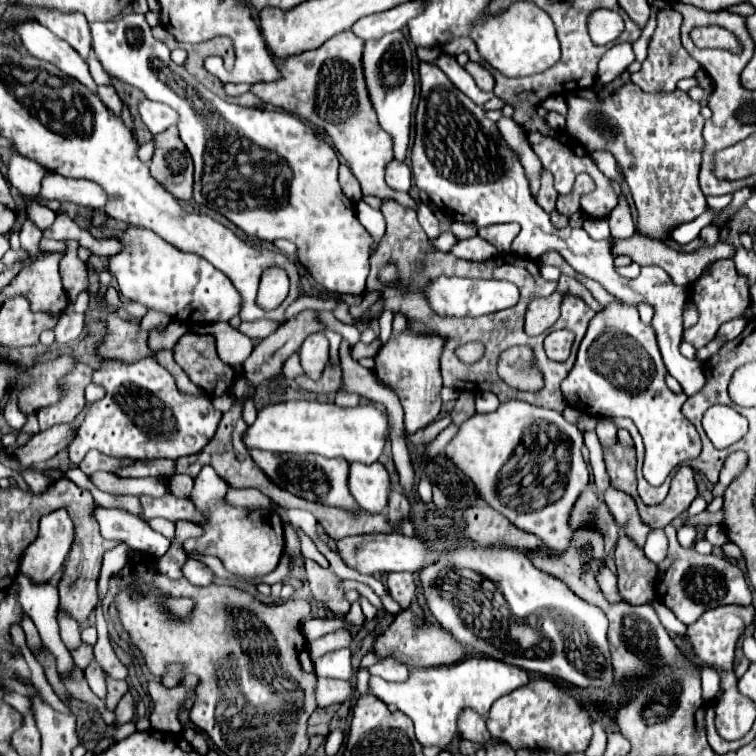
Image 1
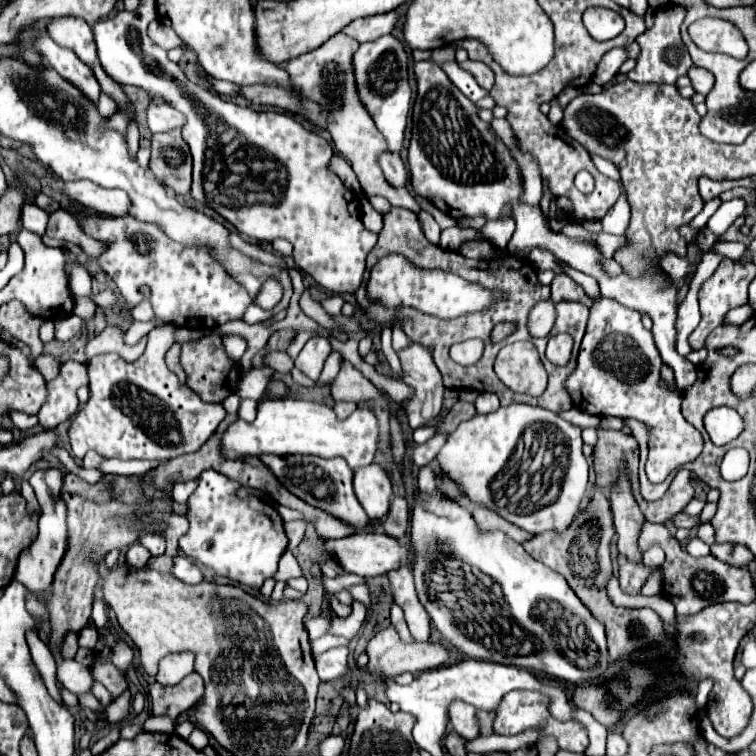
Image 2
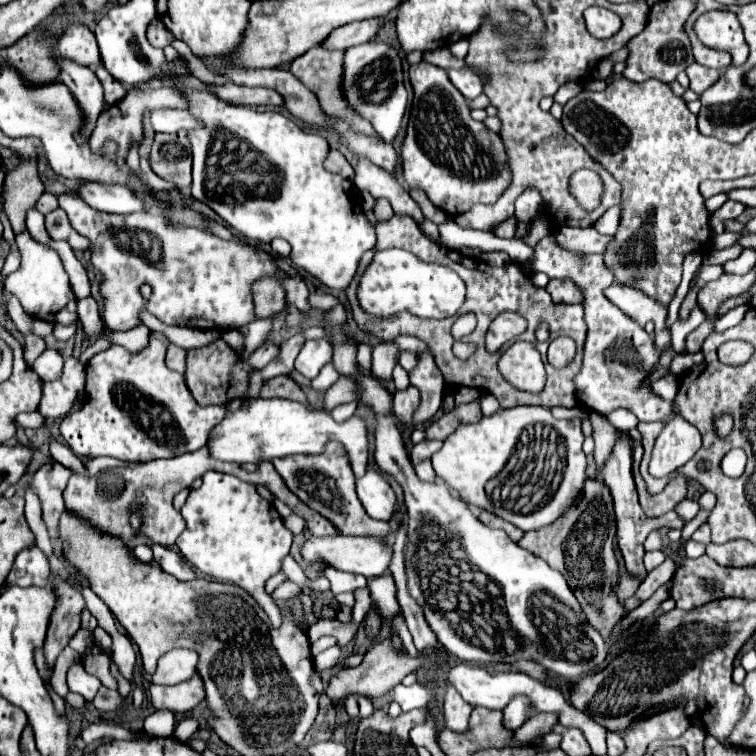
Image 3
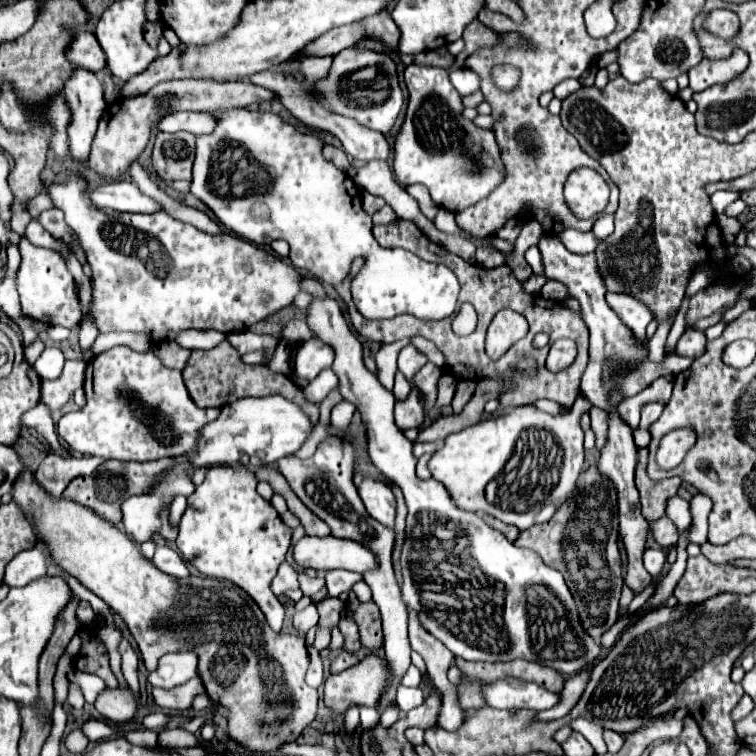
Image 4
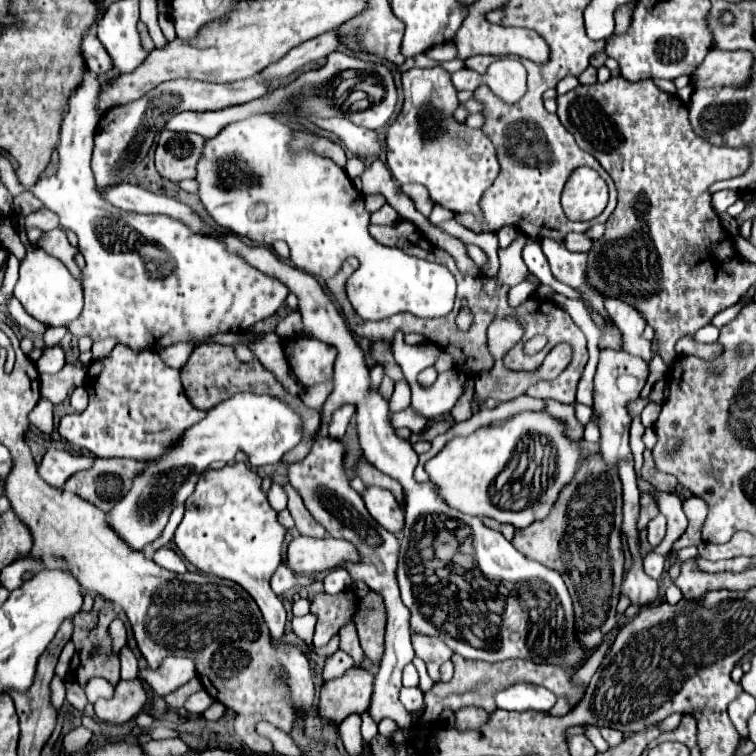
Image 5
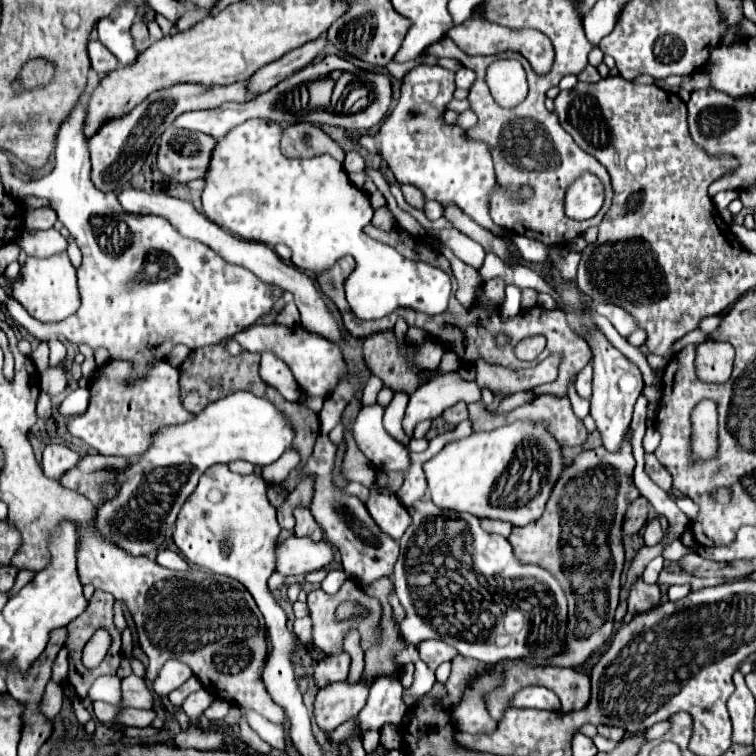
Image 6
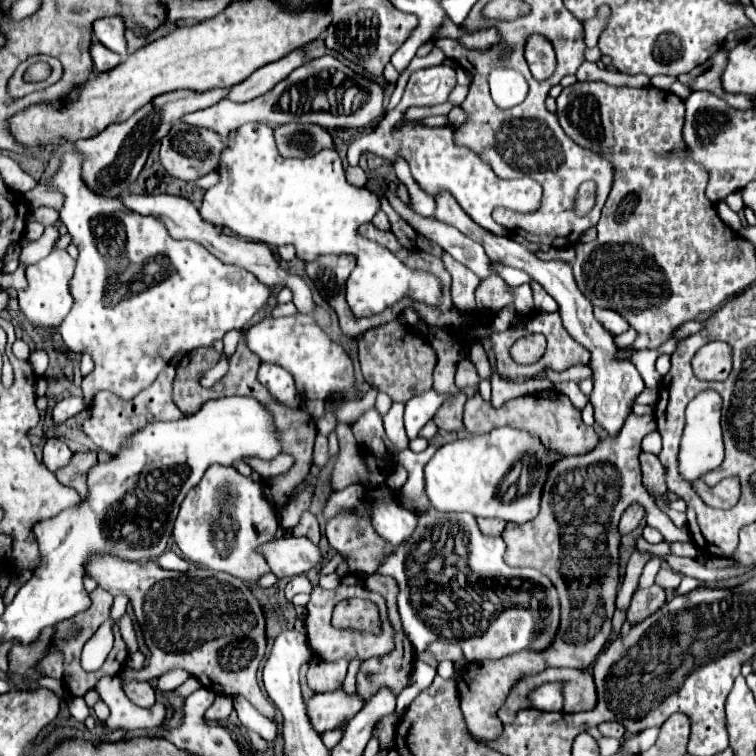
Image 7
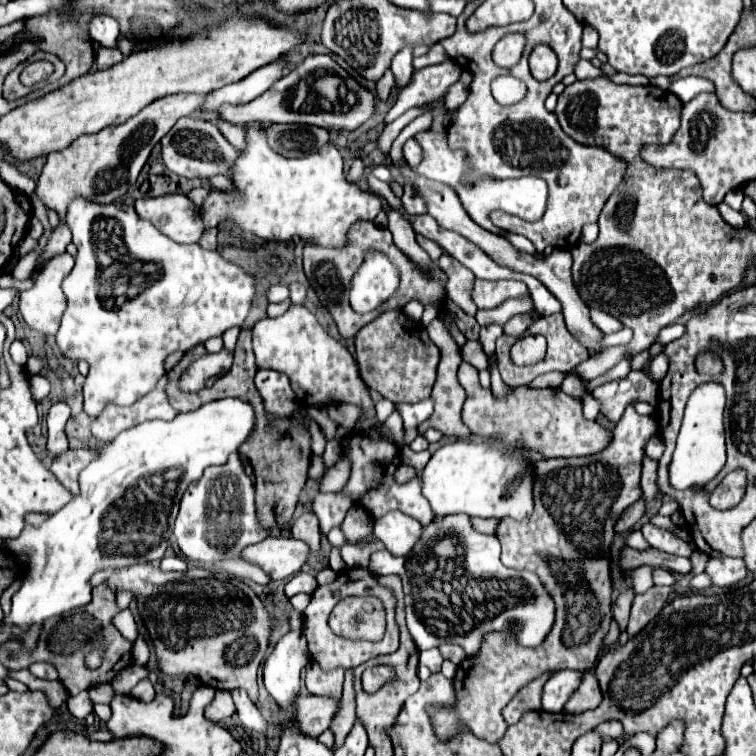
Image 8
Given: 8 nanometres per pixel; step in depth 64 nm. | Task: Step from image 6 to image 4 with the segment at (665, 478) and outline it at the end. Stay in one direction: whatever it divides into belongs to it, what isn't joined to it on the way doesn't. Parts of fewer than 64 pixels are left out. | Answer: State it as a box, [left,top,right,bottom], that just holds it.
[636,448,682,520]

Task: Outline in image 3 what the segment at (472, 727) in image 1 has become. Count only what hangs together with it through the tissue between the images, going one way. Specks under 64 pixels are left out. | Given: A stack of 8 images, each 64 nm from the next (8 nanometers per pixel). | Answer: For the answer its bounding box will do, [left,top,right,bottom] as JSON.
[444,686,472,732]

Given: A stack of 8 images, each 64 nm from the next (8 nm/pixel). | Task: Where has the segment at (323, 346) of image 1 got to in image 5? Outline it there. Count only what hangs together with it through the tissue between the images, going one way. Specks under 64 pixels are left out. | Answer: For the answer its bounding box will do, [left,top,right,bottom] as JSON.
[284,336,336,386]

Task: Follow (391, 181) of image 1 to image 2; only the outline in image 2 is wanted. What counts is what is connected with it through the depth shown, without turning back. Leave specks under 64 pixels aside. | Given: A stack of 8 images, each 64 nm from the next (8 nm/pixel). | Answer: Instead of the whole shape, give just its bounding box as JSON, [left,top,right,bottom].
[380,152,408,188]

